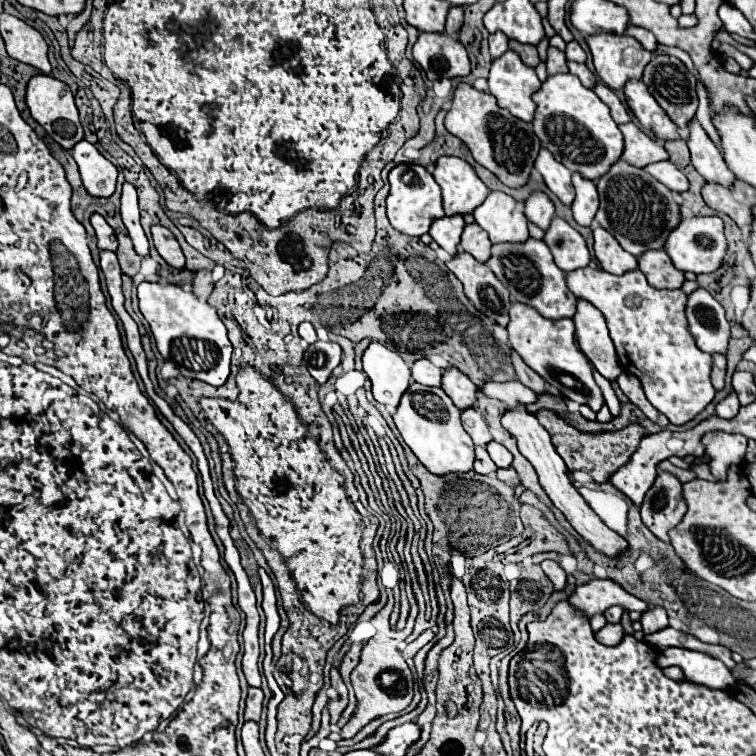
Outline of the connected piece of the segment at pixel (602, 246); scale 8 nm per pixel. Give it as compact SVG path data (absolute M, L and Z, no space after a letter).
M602 227L594 229L594 255L600 267L612 275L624 275L626 271L638 269L638 259L624 251L616 239Z

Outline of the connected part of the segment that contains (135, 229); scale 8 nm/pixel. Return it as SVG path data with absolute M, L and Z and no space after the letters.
M124 183L122 187L122 221L130 233L130 239L134 243L134 249L138 255L148 255L148 239L144 235L144 229L140 225L140 213L138 213L138 197L132 183Z

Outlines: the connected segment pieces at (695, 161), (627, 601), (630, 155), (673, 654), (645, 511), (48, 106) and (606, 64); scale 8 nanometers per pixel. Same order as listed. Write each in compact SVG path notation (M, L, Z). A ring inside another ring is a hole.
M692 119L688 123L688 129L690 129L688 147L692 153L692 165L696 167L696 171L706 181L714 181L714 183L722 183L724 187L732 187L734 173L726 167L722 153L712 143L712 139L706 135L702 125L696 119Z
M592 579L586 585L578 585L568 603L584 611L586 617L604 613L612 605L620 605L628 611L640 611L640 613L650 609L648 603L622 591L622 587L618 587L618 583L612 583L610 579Z
M636 123L620 125L620 131L622 131L624 143L626 143L622 159L628 161L630 165L646 167L650 163L658 163L658 161L668 159L668 151L664 149L664 145L650 139Z
M670 647L670 649L664 649L658 653L656 663L662 669L676 665L684 671L688 681L706 685L710 689L732 689L736 685L730 669L726 669L726 665L722 661L718 661L706 653Z
M660 471L640 507L642 523L658 539L668 541L668 531L682 521L686 511L688 507L682 495L682 483L676 479L676 475Z
M34 75L28 83L28 93L26 93L26 103L28 109L34 117L34 121L38 121L46 133L62 147L68 149L74 147L74 143L84 139L84 131L80 127L80 119L78 119L78 109L74 105L74 95L68 89L66 83L50 77L50 75Z
M598 33L586 37L588 49L594 59L598 77L610 89L622 89L626 81L640 79L650 53L630 35Z

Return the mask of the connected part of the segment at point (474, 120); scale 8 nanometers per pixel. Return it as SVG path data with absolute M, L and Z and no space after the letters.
M460 83L446 115L446 129L464 141L474 161L492 171L506 187L520 189L528 183L534 159L542 147L540 139L534 135L532 123L524 123L510 115L510 111L500 109L492 95L476 91L468 83Z

